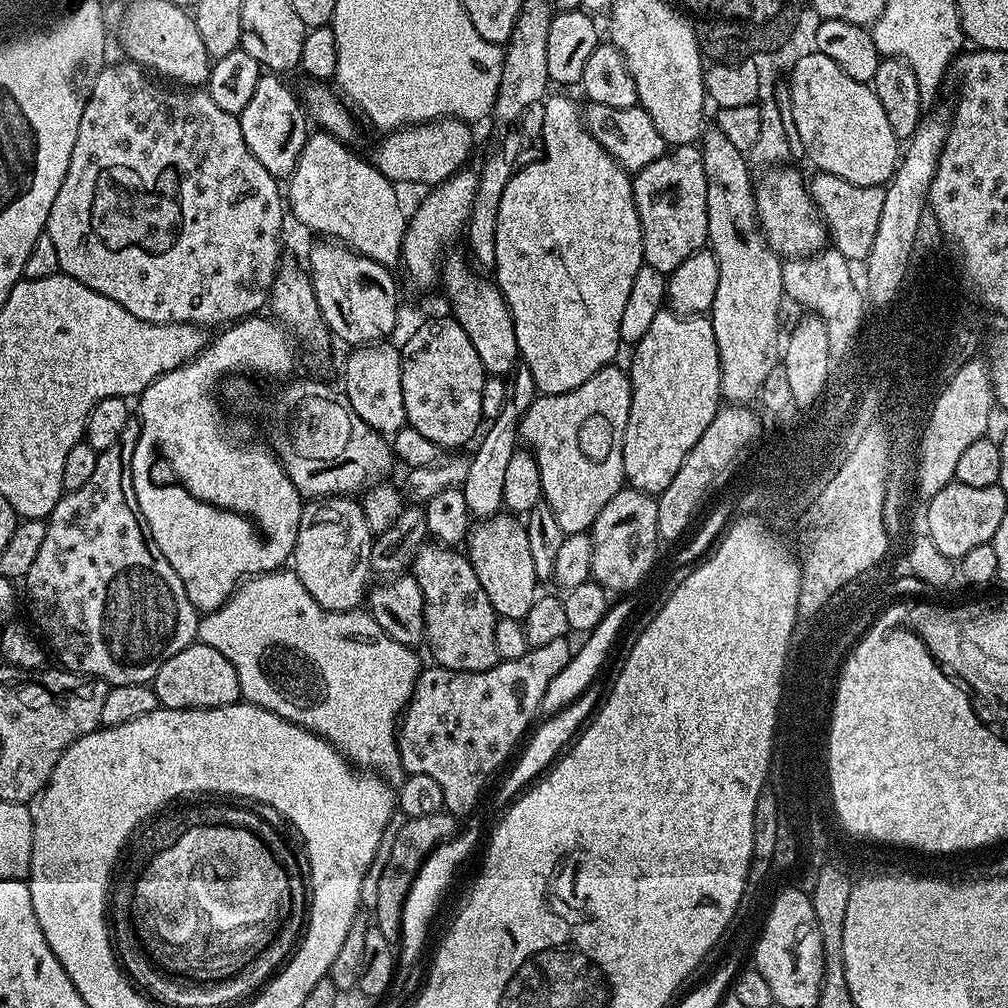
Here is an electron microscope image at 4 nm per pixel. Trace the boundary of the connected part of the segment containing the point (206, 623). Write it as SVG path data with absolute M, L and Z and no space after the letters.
M294 571L265 572L263 576L254 576L243 581L217 612L200 616L198 640L199 643L206 646L214 646L214 650L218 650L218 654L222 654L230 661L230 666L234 666L234 674L238 674L241 697L247 703L256 704L260 708L270 710L274 714L278 714L278 718L286 718L306 730L315 732L323 740L329 740L339 752L348 757L353 765L359 766L361 769L377 773L389 782L396 782L396 779L402 776L400 754L396 745L398 721L412 699L412 691L416 689L416 680L420 677L422 671L422 663L420 664L419 658L412 653L415 651L409 645L391 640L382 630L382 626L378 626L376 619L367 611L331 612L328 609L323 609L303 588L302 582L299 581Z

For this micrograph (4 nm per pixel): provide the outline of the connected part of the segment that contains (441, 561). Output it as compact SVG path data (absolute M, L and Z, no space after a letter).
M428 542L417 547L412 558L410 575L422 586L424 595L424 634L427 647L432 647L432 656L441 668L449 668L454 672L481 672L490 670L498 662L495 652L495 626L497 614L494 606L490 606L490 598L486 598L486 590L482 590L482 582L478 582L478 574L474 574L474 566L463 551L453 550L439 542Z

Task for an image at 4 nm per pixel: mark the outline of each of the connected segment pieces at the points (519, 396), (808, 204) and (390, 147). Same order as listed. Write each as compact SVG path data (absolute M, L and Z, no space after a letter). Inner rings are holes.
M522 362L517 363L516 368L510 374L507 381L508 397L502 406L502 414L487 425L488 433L479 437L480 445L476 453L471 453L470 470L463 482L464 497L469 513L476 518L487 518L497 515L504 508L503 487L505 485L506 466L512 455L518 450L518 433L520 431L520 420L530 410L530 406L538 395L534 374Z
M789 166L769 167L764 177L754 184L756 193L756 218L764 239L781 258L810 257L823 252L830 240L830 233L820 211L812 200L806 180L800 177L796 168Z
M455 118L429 120L427 124L414 124L407 128L381 135L374 163L386 179L403 184L435 186L447 176L453 176L469 163L468 151L472 148L472 132L467 123Z

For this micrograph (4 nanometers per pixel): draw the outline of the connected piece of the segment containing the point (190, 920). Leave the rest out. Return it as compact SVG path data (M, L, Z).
M231 823L199 824L196 828L185 827L180 833L178 842L174 842L174 846L157 852L155 856L151 857L143 865L144 873L136 880L136 893L132 896L130 916L134 921L136 935L144 951L165 973L175 974L177 977L187 978L192 982L225 980L228 976L236 973L239 968L246 967L280 933L280 929L284 927L284 921L288 919L294 908L292 905L293 881L288 879L287 867L283 863L280 865L276 861L276 856L277 853L273 849L267 848L263 840L249 828L238 828Z

